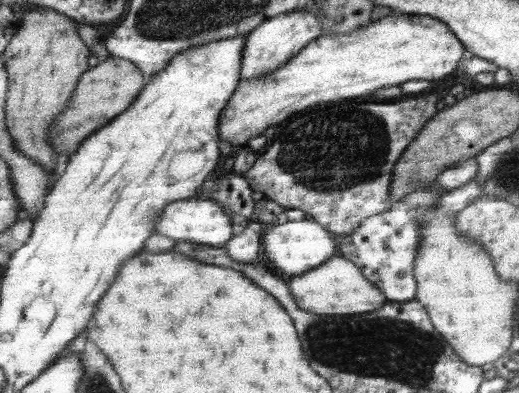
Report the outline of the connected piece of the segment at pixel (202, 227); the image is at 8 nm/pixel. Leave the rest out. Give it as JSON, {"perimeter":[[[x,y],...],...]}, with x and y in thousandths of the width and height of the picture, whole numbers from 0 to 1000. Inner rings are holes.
{"perimeter":[[[380,501],[362,509],[331,511],[318,522],[303,570],[295,570],[295,598],[314,598],[329,608],[333,618],[380,618],[380,623],[399,623],[403,628],[430,628],[445,603],[445,562],[434,545],[426,522],[403,506],[385,509]]]}

